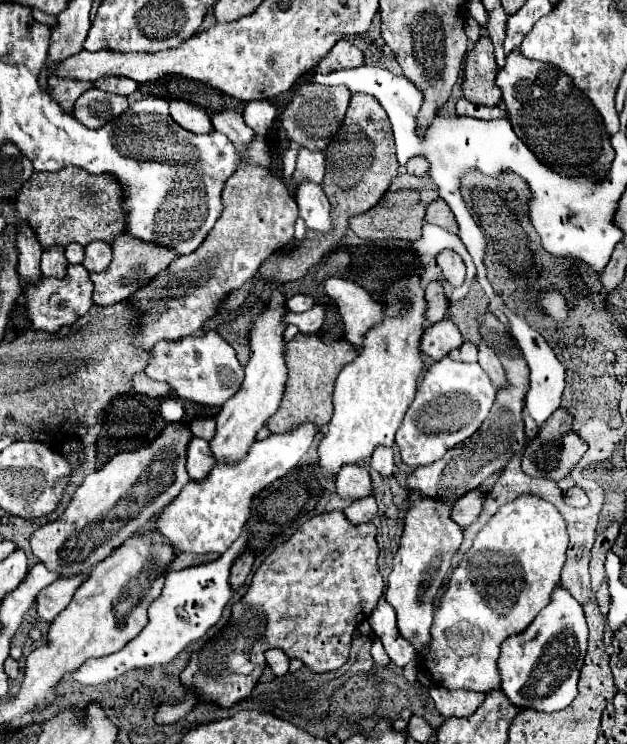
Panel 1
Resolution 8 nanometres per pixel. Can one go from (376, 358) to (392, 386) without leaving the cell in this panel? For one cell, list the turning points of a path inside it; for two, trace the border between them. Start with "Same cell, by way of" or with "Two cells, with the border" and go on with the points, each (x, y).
Same cell, by way of (383, 372)

